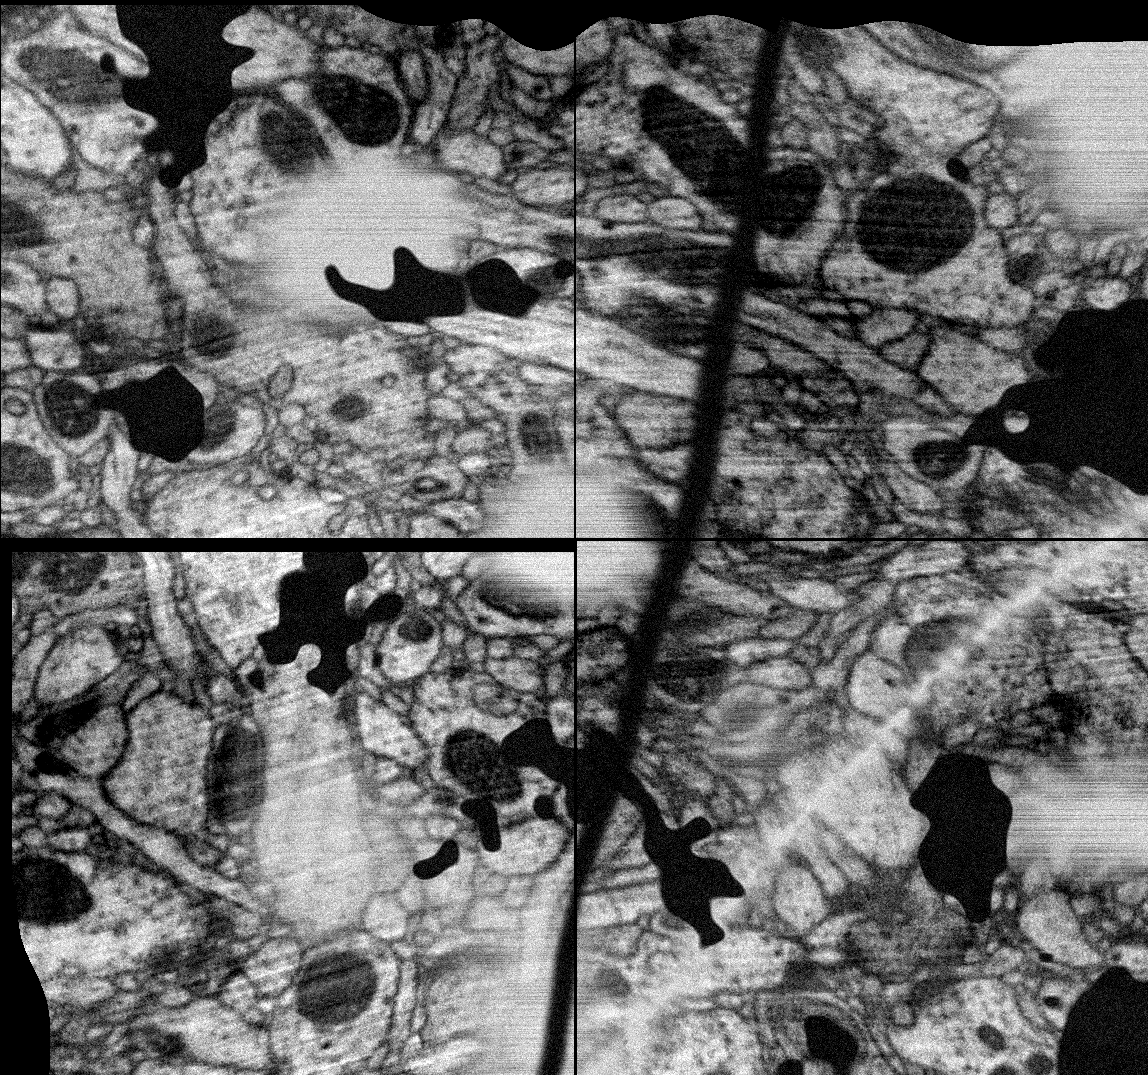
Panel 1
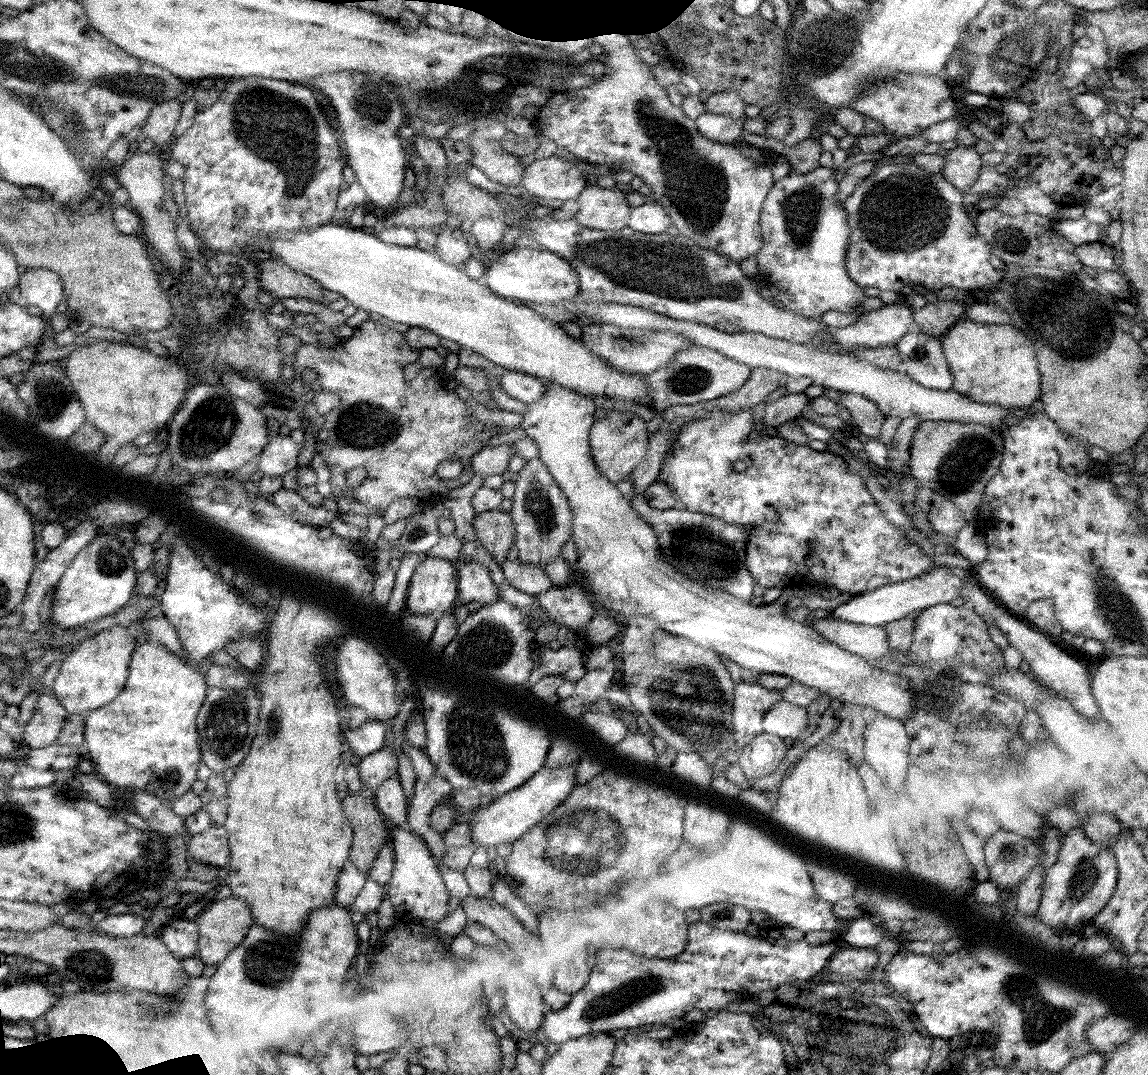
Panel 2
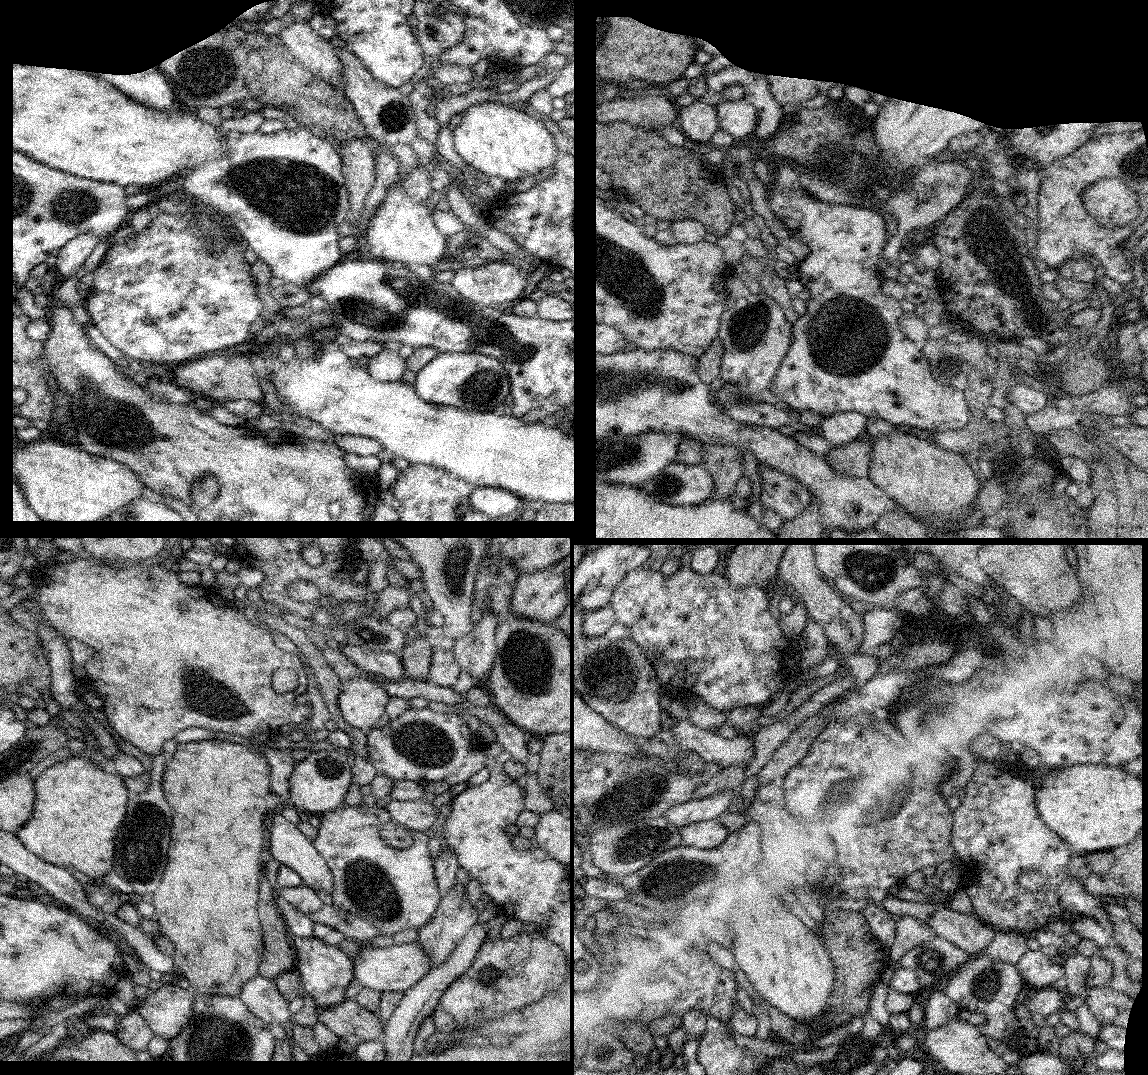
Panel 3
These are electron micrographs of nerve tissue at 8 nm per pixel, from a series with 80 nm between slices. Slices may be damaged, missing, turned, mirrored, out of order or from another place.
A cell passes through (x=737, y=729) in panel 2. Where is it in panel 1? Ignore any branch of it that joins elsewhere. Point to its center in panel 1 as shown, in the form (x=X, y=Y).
(x=746, y=651)

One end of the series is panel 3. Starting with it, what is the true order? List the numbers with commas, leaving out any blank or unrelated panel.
3, 1, 2

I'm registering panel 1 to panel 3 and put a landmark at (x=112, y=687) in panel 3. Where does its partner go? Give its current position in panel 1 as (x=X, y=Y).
(x=205, y=601)

